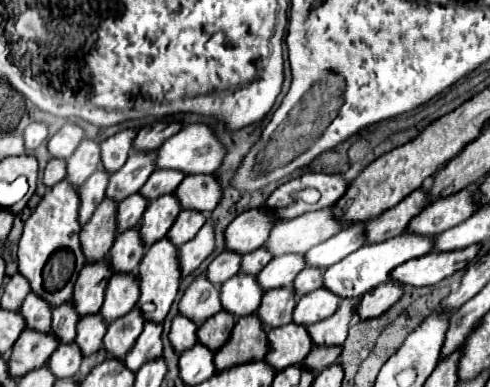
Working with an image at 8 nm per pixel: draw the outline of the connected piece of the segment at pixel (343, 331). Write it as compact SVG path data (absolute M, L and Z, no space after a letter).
M343 299L339 309L331 317L307 327L313 343L315 345L341 345L347 337L349 321L355 317L357 305L359 305L359 299Z

